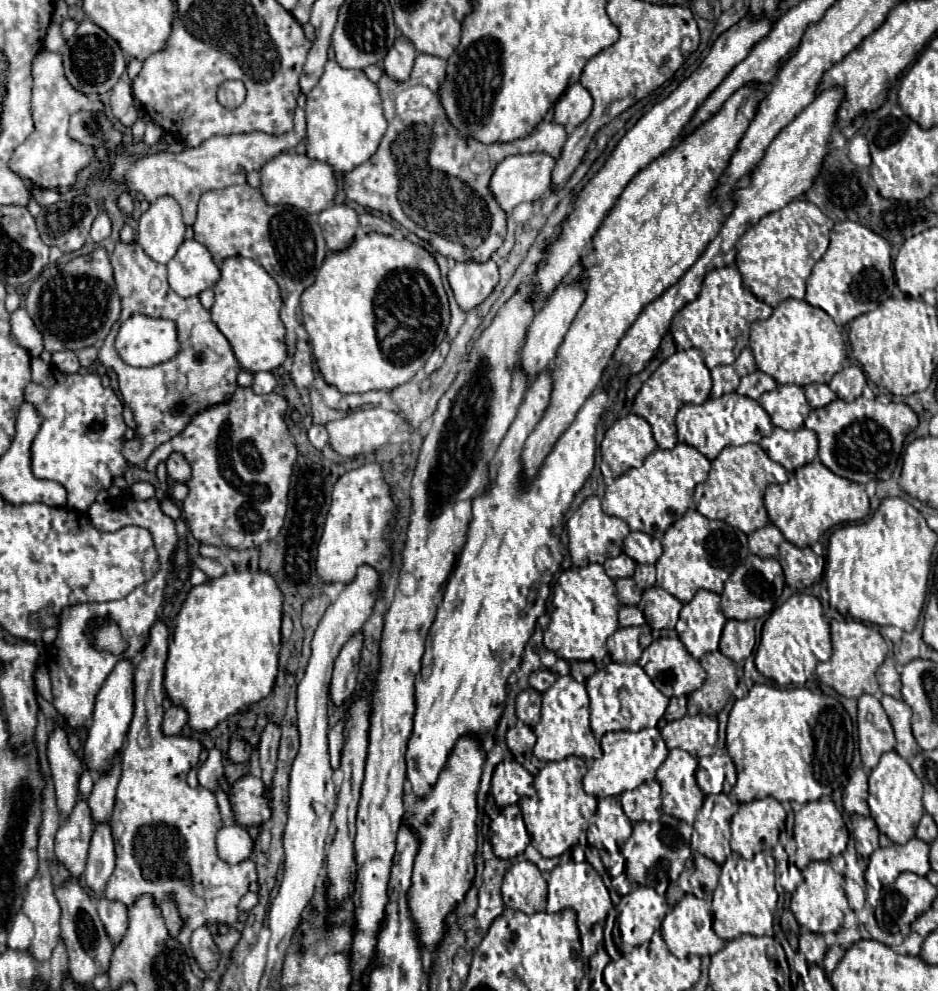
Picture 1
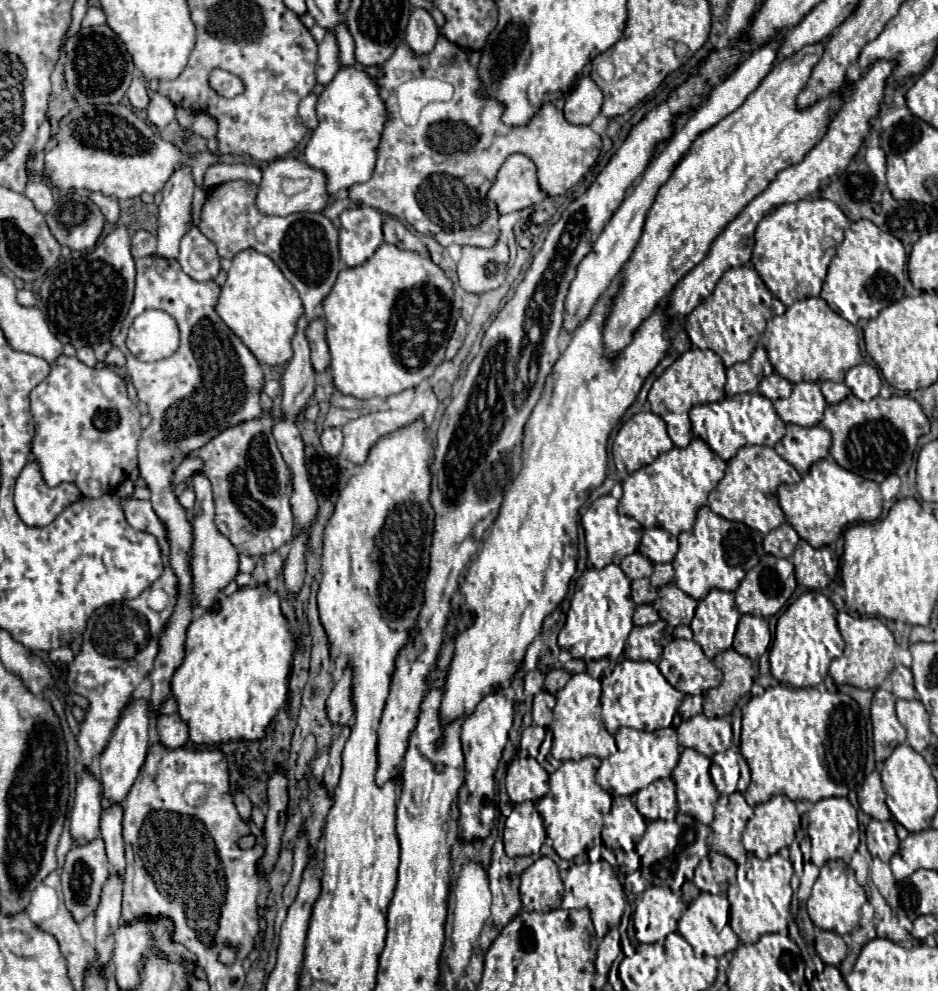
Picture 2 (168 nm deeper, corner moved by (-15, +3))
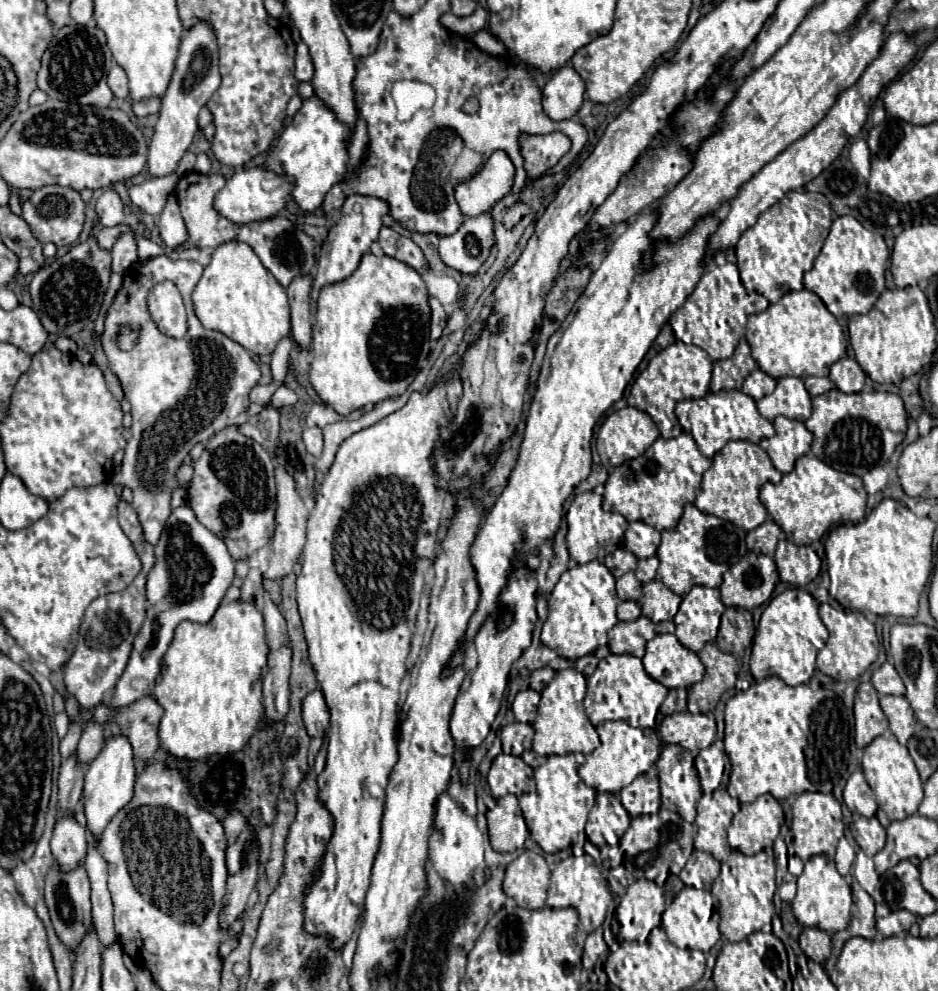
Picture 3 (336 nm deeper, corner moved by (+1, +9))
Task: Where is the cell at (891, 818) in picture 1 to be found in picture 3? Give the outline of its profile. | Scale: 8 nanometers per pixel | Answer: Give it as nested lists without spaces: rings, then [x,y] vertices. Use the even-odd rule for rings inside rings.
[[[886,731],[880,737],[876,737],[866,749],[862,757],[862,771],[866,775],[868,785],[874,791],[878,807],[888,815],[890,821],[902,821],[904,817],[910,817],[918,811],[922,803],[922,781],[918,775],[918,769],[904,745],[896,741],[896,737]]]

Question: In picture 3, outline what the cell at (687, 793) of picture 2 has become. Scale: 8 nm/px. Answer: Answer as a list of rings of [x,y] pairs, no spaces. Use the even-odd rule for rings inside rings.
[[[664,745],[656,769],[660,777],[662,807],[680,813],[684,821],[692,823],[696,817],[696,803],[702,797],[694,755],[680,745]]]

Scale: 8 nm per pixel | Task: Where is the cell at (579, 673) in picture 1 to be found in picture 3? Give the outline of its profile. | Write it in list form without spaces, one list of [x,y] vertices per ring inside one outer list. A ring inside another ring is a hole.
[[[586,655],[586,657],[576,659],[576,669],[578,669],[582,675],[586,675],[586,677],[590,677],[590,675],[594,673],[596,665],[598,665],[598,659],[596,659],[594,655]]]

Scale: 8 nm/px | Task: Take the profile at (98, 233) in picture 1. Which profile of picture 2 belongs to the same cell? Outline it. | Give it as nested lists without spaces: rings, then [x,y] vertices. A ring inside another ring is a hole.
[[[90,193],[90,199],[102,209],[104,217],[106,217],[110,223],[118,223],[118,213],[120,213],[120,209],[118,209],[118,201],[116,201],[116,199],[112,199],[112,197],[108,197],[108,195],[100,195],[100,193]]]

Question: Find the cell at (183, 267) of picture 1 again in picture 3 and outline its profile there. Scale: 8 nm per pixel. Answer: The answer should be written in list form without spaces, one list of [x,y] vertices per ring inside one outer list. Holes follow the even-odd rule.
[[[168,197],[168,203],[166,203],[162,215],[156,217],[156,225],[158,225],[160,237],[166,245],[166,249],[176,249],[178,245],[184,245],[188,241],[188,231],[186,231],[184,219],[180,215],[176,197]]]

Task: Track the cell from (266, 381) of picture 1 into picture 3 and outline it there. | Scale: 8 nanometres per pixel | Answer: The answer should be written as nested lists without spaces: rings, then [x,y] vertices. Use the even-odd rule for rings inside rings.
[[[270,383],[270,385],[256,385],[252,391],[250,391],[250,401],[254,403],[260,403],[260,405],[266,405],[272,397],[272,393],[276,391],[276,383]]]

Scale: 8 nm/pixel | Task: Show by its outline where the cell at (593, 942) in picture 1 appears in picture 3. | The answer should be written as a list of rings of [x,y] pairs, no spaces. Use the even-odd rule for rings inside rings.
[[[600,930],[592,932],[588,935],[584,945],[582,955],[582,966],[585,969],[593,968],[597,960],[608,951],[608,946],[605,943]]]

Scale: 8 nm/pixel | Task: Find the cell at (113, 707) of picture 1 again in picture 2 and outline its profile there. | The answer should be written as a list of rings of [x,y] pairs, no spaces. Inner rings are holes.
[[[138,699],[126,705],[122,711],[122,719],[118,727],[114,729],[114,735],[106,747],[106,751],[100,755],[100,769],[102,769],[102,787],[104,797],[110,799],[110,803],[122,803],[132,789],[136,777],[140,775],[140,769],[146,761],[150,749],[150,717],[148,717],[148,701]]]

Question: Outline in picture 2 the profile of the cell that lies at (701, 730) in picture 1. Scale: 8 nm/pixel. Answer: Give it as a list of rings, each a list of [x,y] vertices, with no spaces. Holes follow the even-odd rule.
[[[706,715],[690,717],[678,727],[678,743],[682,747],[696,749],[698,753],[712,757],[726,751],[732,745],[732,727],[724,717],[708,719]]]

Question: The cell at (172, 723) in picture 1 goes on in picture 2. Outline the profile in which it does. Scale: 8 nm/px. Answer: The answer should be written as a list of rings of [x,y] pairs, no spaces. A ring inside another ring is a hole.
[[[178,713],[160,715],[156,721],[156,733],[158,733],[158,741],[168,749],[184,747],[184,743],[188,741],[188,727]]]

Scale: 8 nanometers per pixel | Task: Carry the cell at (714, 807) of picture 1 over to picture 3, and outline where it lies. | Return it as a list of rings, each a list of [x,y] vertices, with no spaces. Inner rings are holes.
[[[724,787],[702,795],[697,804],[694,823],[698,827],[694,838],[694,848],[714,855],[718,861],[726,861],[732,851],[726,839],[726,829],[740,809],[740,801],[730,797]]]

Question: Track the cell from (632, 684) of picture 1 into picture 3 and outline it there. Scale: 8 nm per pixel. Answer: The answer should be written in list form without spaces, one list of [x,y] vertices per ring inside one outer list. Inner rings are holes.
[[[608,655],[600,659],[596,671],[586,681],[588,691],[584,697],[584,707],[592,725],[604,721],[628,721],[632,727],[656,727],[656,713],[668,695],[668,689],[648,677],[642,659],[634,655]]]

